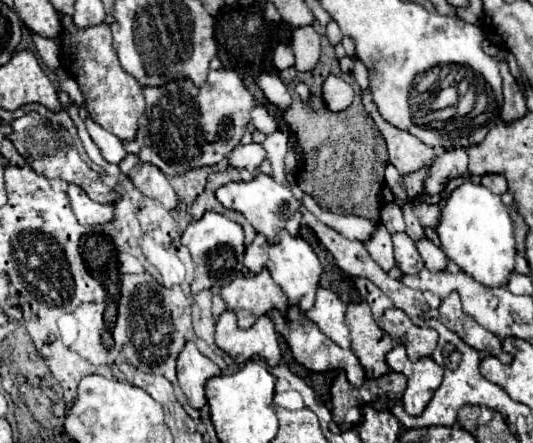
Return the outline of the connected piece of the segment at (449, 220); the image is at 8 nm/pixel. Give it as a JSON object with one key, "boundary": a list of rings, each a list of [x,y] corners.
{"boundary":[[[478,182],[462,184],[448,196],[446,204],[442,206],[436,232],[440,236],[444,254],[456,262],[462,272],[470,274],[474,280],[490,288],[508,284],[508,278],[514,272],[516,264],[516,240],[510,210],[498,194],[492,194]]]}

